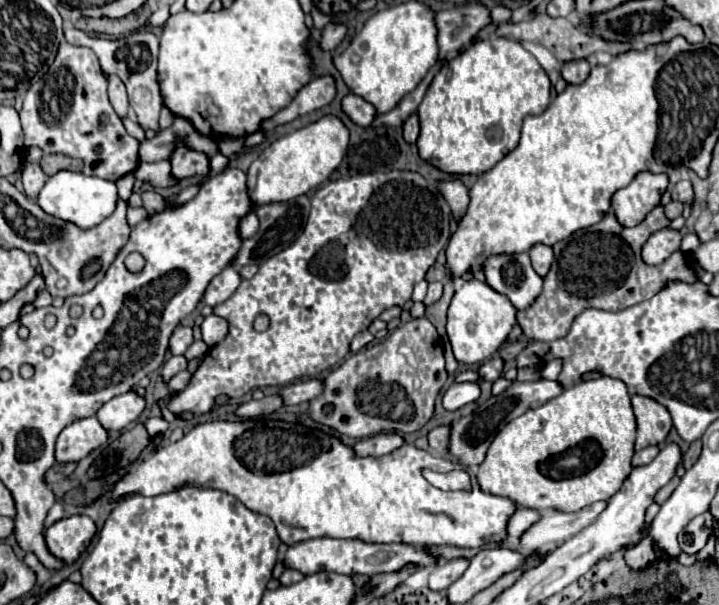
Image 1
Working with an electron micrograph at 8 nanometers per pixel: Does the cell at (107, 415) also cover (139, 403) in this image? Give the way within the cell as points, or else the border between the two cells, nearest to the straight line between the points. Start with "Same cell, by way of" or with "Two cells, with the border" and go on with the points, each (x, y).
Same cell, by way of (126, 415)

